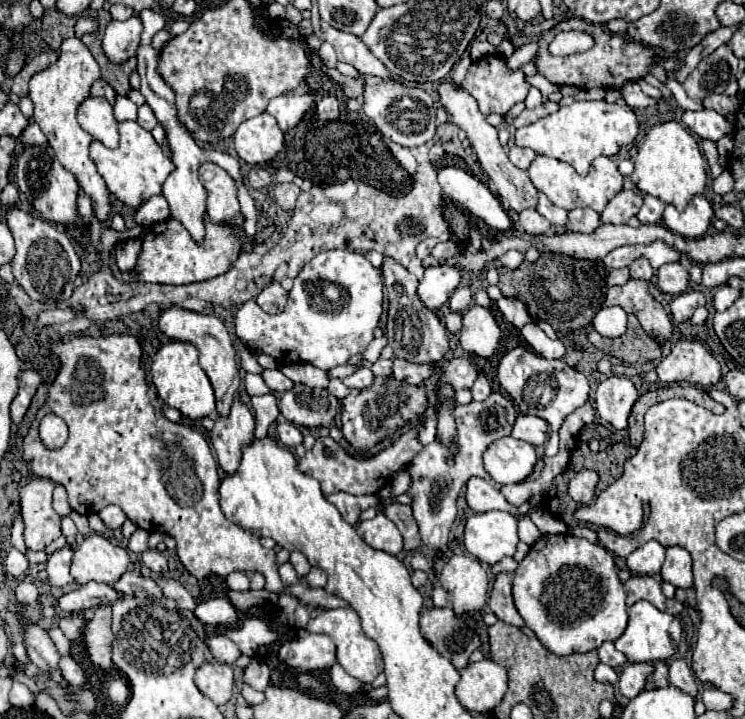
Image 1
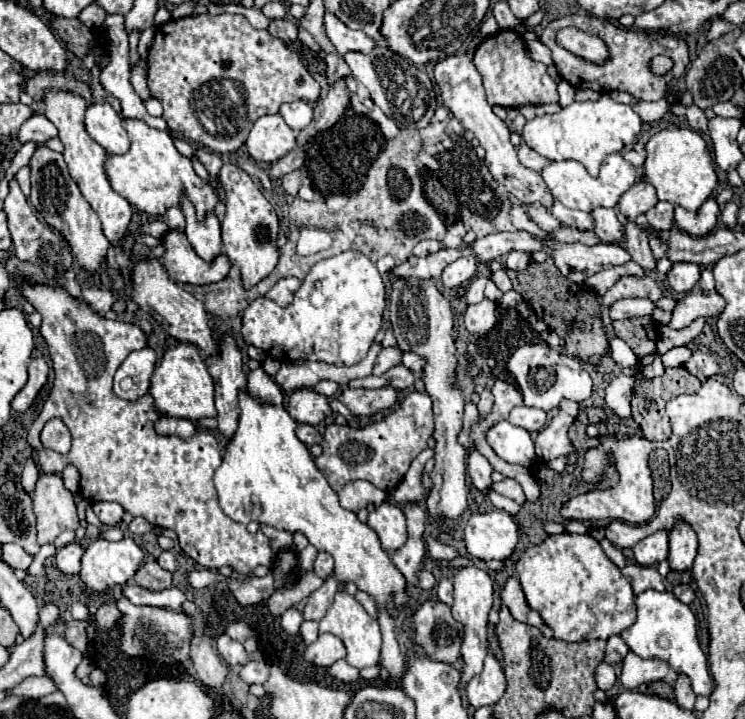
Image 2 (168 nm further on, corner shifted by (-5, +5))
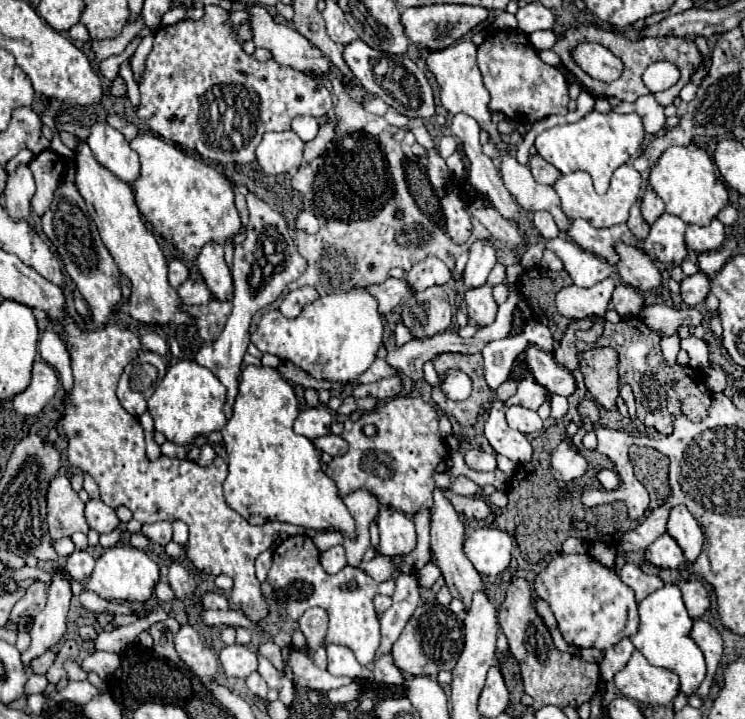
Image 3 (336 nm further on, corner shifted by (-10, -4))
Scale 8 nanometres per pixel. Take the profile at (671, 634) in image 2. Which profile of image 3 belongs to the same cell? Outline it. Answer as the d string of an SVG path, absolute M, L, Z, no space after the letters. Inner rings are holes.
M669 583L663 589L653 591L649 597L645 597L639 603L639 617L641 617L639 631L631 637L631 643L635 645L635 649L639 649L651 665L673 671L679 677L681 691L687 697L695 695L701 681L705 679L705 657L699 645L691 639L693 619L687 613L679 587Z

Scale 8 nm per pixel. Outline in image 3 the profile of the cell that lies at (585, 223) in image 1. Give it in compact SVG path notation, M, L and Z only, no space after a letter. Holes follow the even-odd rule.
M617 243L615 251L619 255L617 273L623 283L641 289L643 293L653 293L661 285L661 273L657 271L649 255L643 255L635 247L627 247L625 243Z

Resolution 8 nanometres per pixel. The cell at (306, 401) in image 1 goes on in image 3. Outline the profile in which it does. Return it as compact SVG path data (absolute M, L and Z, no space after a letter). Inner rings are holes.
M317 405L317 407L307 407L303 411L299 411L299 417L295 419L295 431L311 441L315 441L321 435L329 435L331 433L331 423L333 423L333 413L329 407L325 405Z

